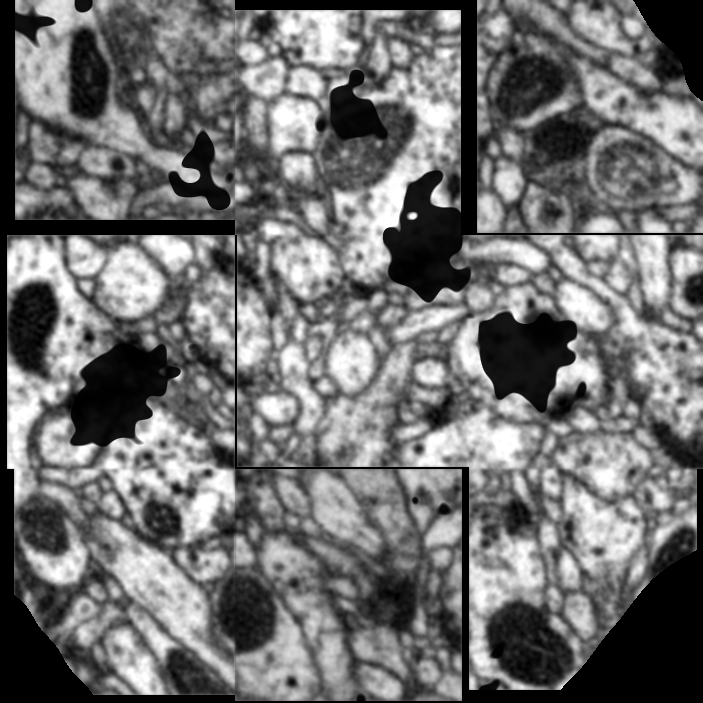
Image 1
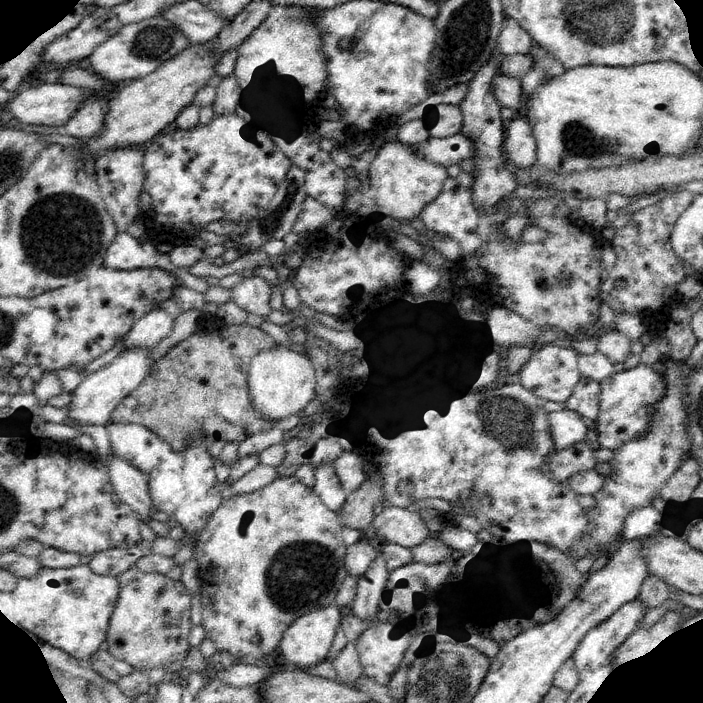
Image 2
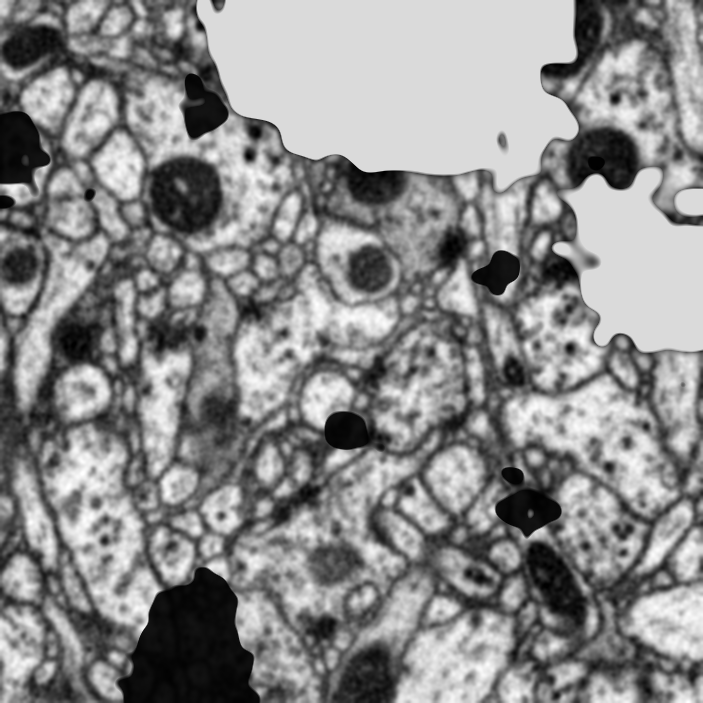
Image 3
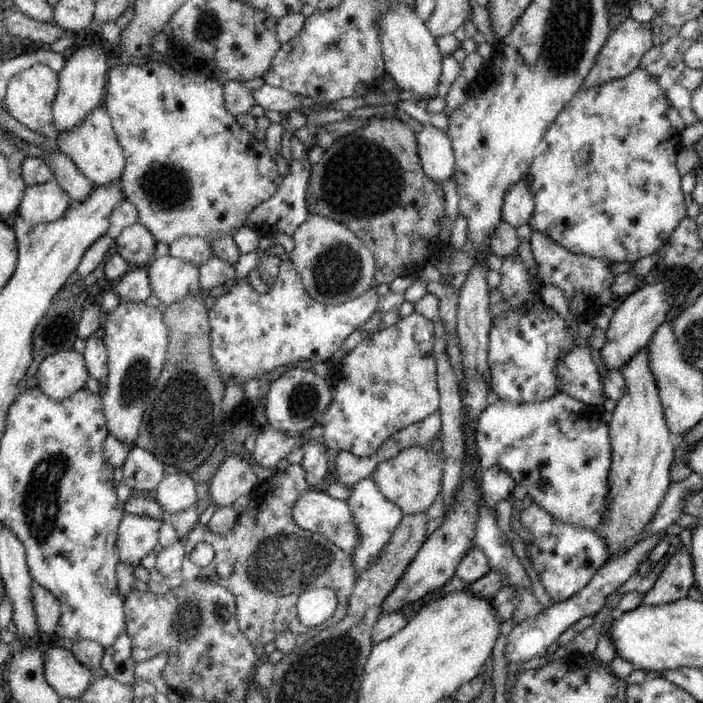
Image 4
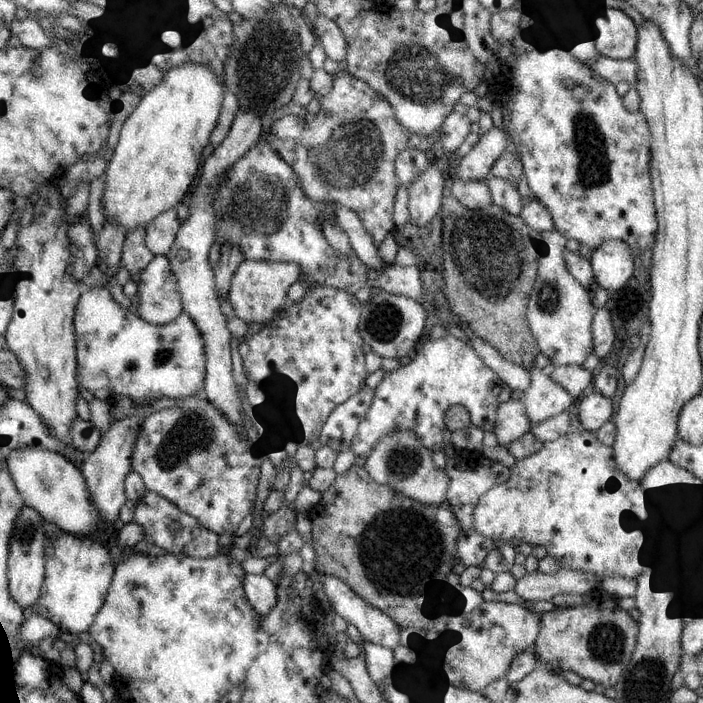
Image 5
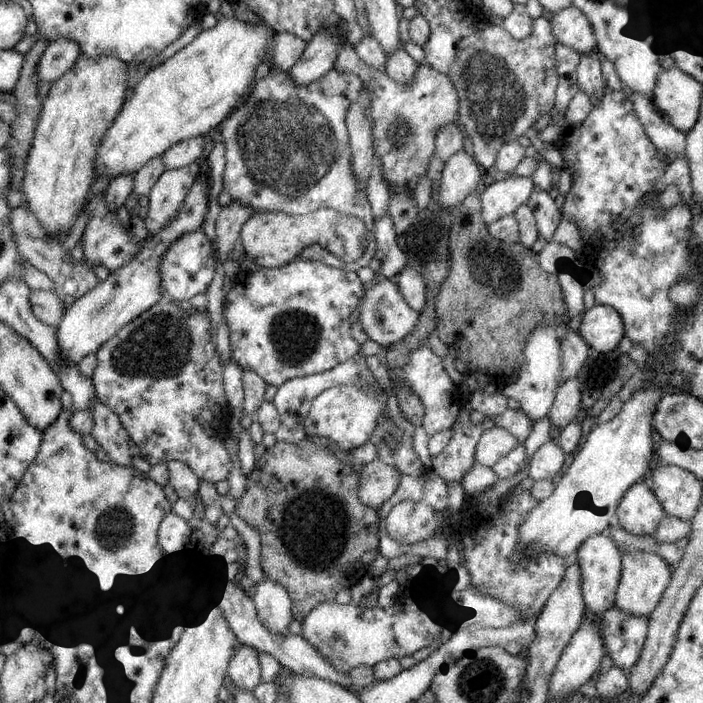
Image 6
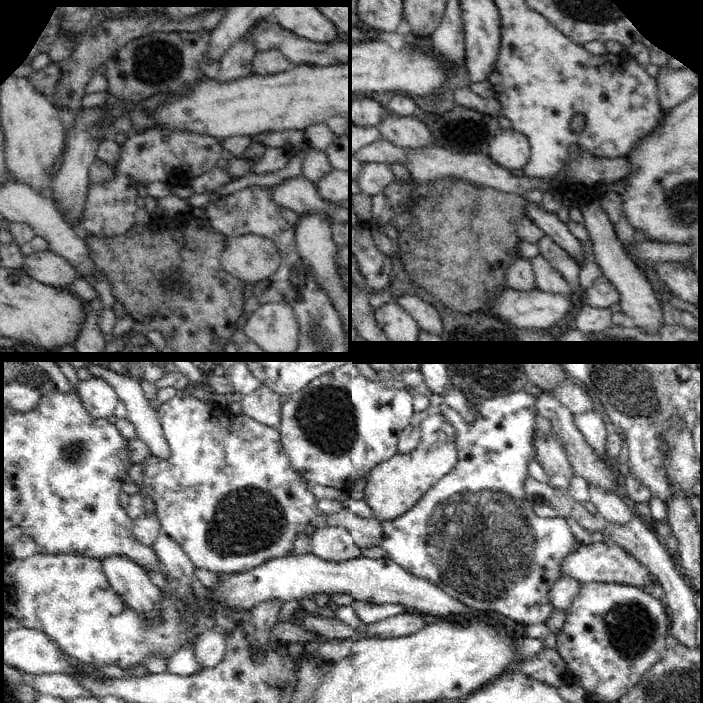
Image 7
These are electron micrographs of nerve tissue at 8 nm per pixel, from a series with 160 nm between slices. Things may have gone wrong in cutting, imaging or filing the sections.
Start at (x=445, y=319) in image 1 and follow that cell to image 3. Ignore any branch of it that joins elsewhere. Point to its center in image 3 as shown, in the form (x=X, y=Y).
(x=226, y=263)

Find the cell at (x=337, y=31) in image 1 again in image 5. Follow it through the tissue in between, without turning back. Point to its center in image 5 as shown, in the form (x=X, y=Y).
(x=475, y=165)

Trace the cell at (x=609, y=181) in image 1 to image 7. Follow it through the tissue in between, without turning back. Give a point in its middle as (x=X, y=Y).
(x=479, y=17)

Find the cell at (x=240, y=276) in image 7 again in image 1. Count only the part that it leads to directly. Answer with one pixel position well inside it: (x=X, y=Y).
(x=352, y=363)

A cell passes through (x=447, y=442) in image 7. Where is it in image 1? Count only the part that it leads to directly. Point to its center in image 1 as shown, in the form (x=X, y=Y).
(x=132, y=285)

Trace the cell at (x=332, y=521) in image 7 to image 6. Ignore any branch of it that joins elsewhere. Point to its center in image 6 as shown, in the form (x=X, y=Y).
(x=229, y=222)

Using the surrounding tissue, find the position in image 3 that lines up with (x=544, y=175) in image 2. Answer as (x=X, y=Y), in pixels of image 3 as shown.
(x=405, y=607)

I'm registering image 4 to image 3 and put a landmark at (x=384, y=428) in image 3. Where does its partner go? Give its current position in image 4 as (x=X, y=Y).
(x=351, y=432)

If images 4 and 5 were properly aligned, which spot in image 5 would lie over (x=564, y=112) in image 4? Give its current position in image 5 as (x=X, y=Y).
(x=238, y=683)

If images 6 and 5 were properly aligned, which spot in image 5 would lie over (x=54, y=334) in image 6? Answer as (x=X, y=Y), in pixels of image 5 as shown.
(x=91, y=452)

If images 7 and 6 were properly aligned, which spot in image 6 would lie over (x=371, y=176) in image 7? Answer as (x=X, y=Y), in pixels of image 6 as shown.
(x=500, y=425)

